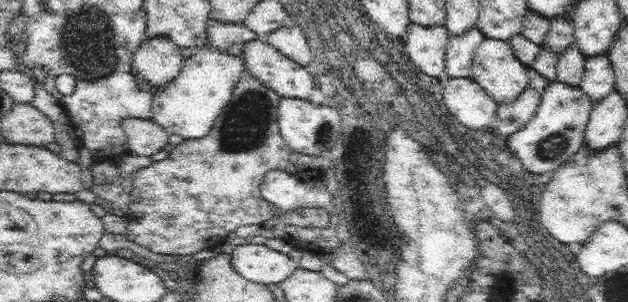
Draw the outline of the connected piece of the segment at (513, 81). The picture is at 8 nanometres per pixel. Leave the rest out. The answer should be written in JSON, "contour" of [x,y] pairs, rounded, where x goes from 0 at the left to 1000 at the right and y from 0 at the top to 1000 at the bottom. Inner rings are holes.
{"contour":[[[772,123],[752,185],[752,262],[766,281],[775,311],[795,348],[815,341],[842,278],[842,219],[833,212],[818,179],[809,136]]]}

